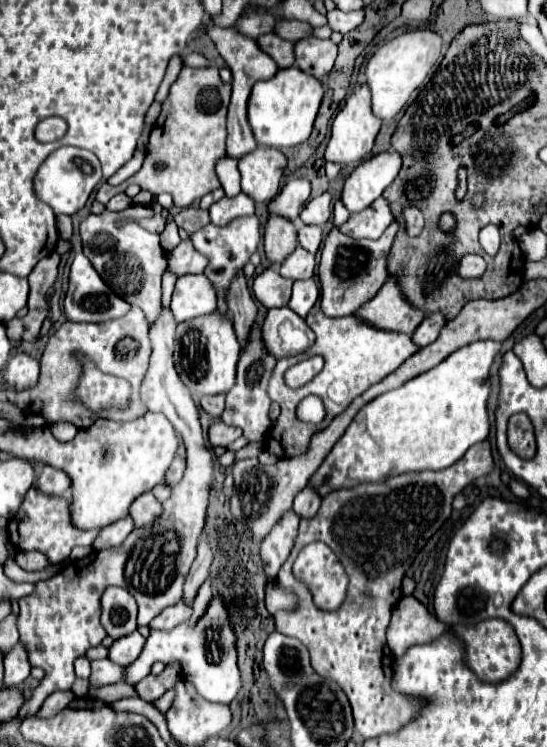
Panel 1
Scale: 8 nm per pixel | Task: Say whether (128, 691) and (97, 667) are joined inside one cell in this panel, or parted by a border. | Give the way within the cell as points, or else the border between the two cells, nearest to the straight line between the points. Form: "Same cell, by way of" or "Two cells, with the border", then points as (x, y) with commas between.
Two cells, with the border (91, 684), (94, 684), (96, 686), (103, 686), (117, 684), (120, 682), (125, 683)

